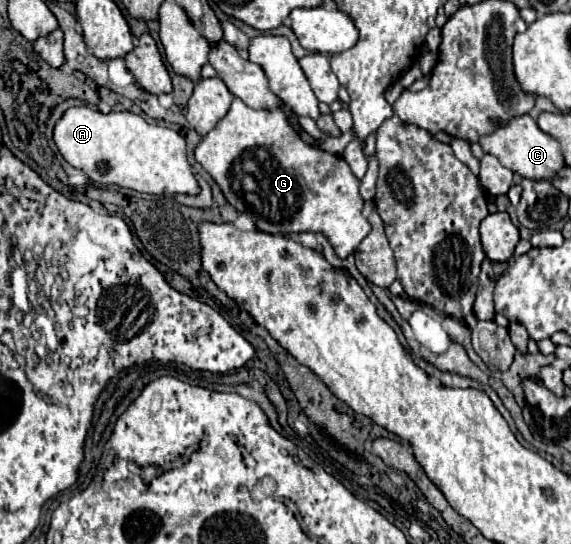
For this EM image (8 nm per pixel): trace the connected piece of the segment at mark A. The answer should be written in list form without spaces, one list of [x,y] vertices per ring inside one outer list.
[[[87,106],[69,108],[53,130],[63,158],[99,184],[117,184],[147,194],[199,194],[199,182],[185,152],[185,138],[165,126],[149,124],[133,112],[103,114]]]

